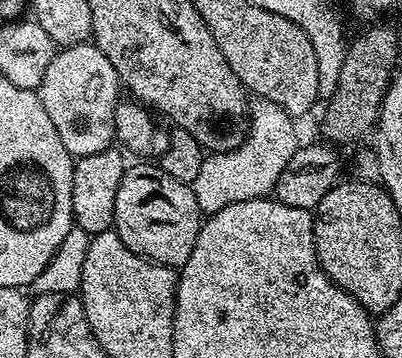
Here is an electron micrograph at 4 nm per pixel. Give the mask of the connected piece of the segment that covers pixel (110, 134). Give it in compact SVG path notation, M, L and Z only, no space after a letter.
M89 41L73 47L62 47L55 52L46 73L39 76L38 94L46 117L54 124L54 133L62 137L73 157L102 153L113 146L116 138L116 104L122 99L122 84L114 65Z

